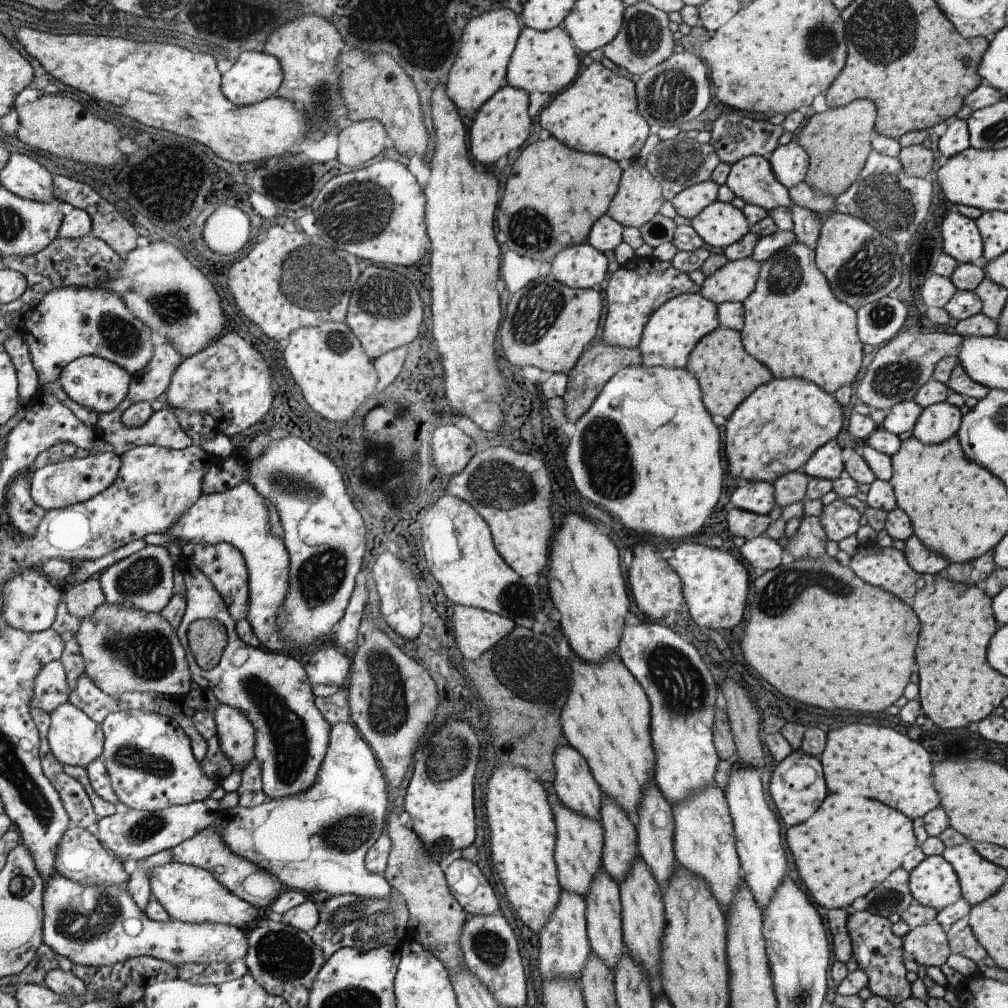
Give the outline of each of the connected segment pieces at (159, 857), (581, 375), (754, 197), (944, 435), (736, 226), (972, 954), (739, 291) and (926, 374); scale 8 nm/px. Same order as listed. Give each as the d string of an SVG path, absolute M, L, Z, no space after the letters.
M169 850L158 852L152 857L141 859L136 864L136 870L132 872L130 880L126 883L126 890L131 894L140 908L146 909L151 897L149 886L149 873L154 867L172 862Z
M598 337L596 344L592 344L587 351L584 351L584 354L580 356L579 363L575 364L575 367L568 373L567 389L563 394L564 415L562 418L576 424L578 419L587 414L600 391L618 374L620 369L638 366L640 363L639 347L612 346L612 344L606 344L604 338Z
M750 155L731 165L725 185L744 202L768 212L774 208L792 208L790 189L775 174L767 157Z
M948 401L922 409L912 432L922 444L938 444L957 434L963 418L960 408Z
M717 200L691 219L691 226L703 242L714 248L726 248L738 242L749 232L750 221L746 214L733 206Z
M968 919L958 920L958 922L954 923L948 929L947 937L952 954L967 957L979 966L988 957L986 950L982 948L974 937L973 929L970 928Z
M751 256L728 261L700 285L700 294L717 305L723 302L743 303L755 291L761 263Z
M917 329L900 331L877 351L874 360L868 365L864 378L856 388L856 396L866 406L884 410L887 415L895 404L904 400L913 400L916 392L932 379L933 370L942 358L957 357L963 340L958 333L926 332L924 334Z

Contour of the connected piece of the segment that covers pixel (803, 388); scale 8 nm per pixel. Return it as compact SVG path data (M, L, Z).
M773 378L756 388L726 424L724 452L731 474L748 482L772 484L784 474L801 470L818 448L836 439L842 430L842 407L833 394L801 378Z

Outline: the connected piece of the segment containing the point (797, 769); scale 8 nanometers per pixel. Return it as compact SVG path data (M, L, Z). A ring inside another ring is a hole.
M793 751L776 766L768 792L771 793L772 803L779 812L780 820L787 827L803 824L816 813L829 794L820 760L806 755L803 751Z

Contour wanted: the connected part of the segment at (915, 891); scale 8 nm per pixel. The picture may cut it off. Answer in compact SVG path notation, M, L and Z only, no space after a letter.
M928 856L909 874L911 896L920 905L940 911L962 897L958 876L942 856Z

